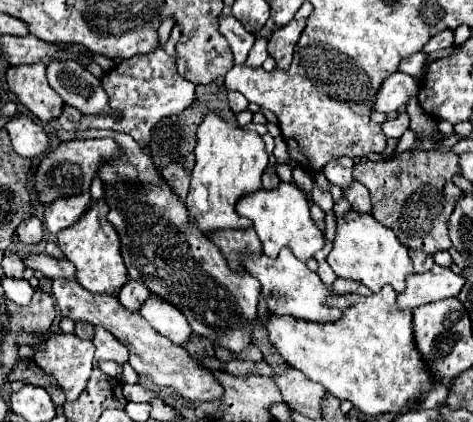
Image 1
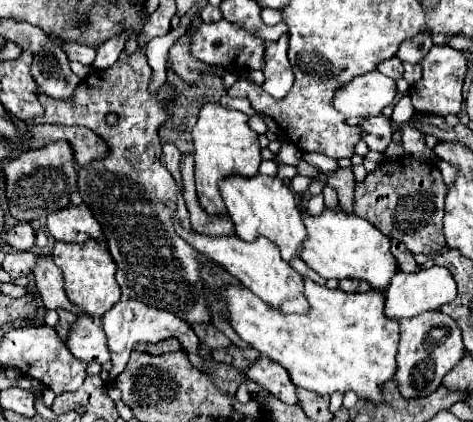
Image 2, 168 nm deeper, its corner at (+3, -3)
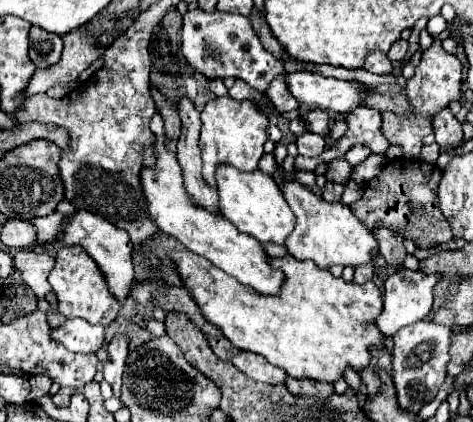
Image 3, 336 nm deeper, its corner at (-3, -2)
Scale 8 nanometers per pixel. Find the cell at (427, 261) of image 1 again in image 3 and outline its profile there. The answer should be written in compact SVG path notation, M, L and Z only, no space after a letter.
M373 228L371 230L377 244L379 244L379 252L381 256L387 260L389 266L399 266L403 264L405 258L405 246L403 246L403 238L399 238L399 234L395 234L389 228Z

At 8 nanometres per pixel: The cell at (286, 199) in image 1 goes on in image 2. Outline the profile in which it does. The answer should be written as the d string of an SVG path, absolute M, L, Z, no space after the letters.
M227 177L219 183L219 189L227 213L235 223L237 237L241 237L243 241L253 241L263 235L279 247L285 261L299 257L303 241L307 239L307 229L301 221L301 209L295 201L295 193L279 177Z

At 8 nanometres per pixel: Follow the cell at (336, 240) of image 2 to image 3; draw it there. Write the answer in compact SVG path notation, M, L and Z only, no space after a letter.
M297 180L283 182L279 188L297 218L293 232L285 240L285 248L293 258L313 260L319 268L331 268L333 264L355 268L359 264L375 262L375 258L371 258L371 250L377 248L375 238L371 230L363 226L363 222L359 222L347 206L339 202L333 202L333 204L325 202L323 198L315 196L307 186L299 184Z

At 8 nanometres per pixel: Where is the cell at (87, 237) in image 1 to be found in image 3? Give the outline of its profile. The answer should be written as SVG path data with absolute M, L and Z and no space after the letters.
M65 246L57 252L55 266L49 274L49 284L57 294L57 308L65 318L83 318L89 324L101 326L109 326L117 318L121 304L115 302L115 298L111 298L101 270L95 266L93 258L89 258L89 254L81 246Z

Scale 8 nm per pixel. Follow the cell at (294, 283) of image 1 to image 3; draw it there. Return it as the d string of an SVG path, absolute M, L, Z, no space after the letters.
M155 114L151 120L151 132L155 134L153 148L155 148L157 162L153 168L143 166L143 170L139 174L143 194L149 204L147 218L151 222L155 222L155 226L161 232L179 240L187 250L207 258L213 266L219 266L219 270L237 278L243 286L251 286L263 294L275 294L275 290L279 290L279 286L283 286L283 274L279 274L277 270L271 270L271 266L267 266L269 256L263 252L261 242L255 242L255 238L251 238L247 234L239 234L239 230L235 230L235 226L231 226L231 222L227 222L227 218L223 218L221 214L213 214L213 212L197 206L195 200L187 194L187 190L183 186L183 174L181 174L181 166L179 166L175 154L165 148L163 118L159 114Z

